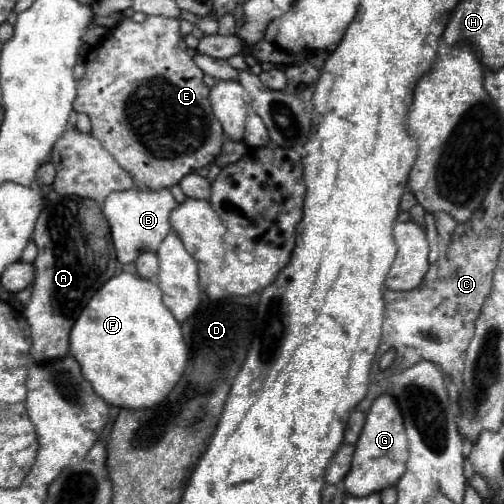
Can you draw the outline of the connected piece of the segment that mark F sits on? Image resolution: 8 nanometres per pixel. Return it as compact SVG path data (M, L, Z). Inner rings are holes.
M131 273L111 277L91 297L71 329L69 343L69 353L79 361L93 391L121 409L153 409L163 403L179 383L189 359L181 325L163 305L157 283Z

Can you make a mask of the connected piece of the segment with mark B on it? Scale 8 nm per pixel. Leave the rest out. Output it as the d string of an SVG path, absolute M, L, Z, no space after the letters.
M129 189L129 191L111 193L103 203L103 213L111 225L111 237L119 263L133 263L143 251L155 253L161 241L171 233L169 215L175 207L177 201L169 189L161 189L161 191Z

